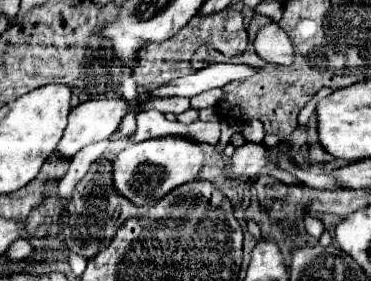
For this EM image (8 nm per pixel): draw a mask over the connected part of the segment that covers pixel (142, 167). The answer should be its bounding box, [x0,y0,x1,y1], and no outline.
[113,135,205,205]

